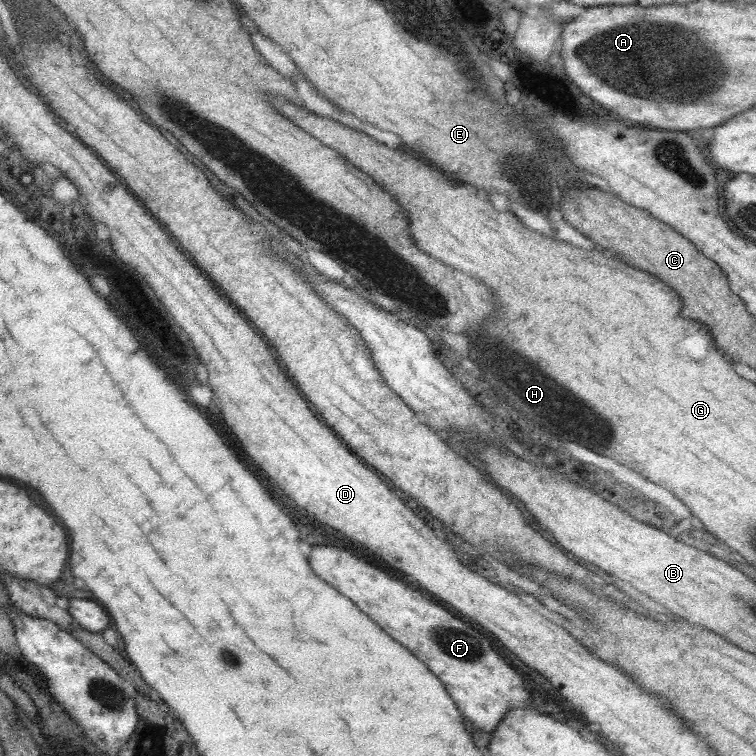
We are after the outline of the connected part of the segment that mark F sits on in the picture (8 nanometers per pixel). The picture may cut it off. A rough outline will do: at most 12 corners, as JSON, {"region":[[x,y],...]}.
{"region":[[333,546],[315,576],[349,598],[491,732],[529,709],[477,630]]}

